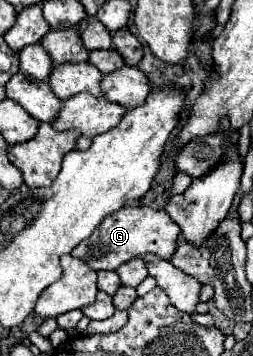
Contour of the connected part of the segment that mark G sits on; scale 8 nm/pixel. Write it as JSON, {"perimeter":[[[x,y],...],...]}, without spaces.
{"perimeter":[[[130,205],[108,215],[88,239],[84,239],[80,245],[74,247],[72,257],[82,259],[94,271],[100,269],[114,271],[118,265],[130,261],[132,257],[142,257],[146,253],[154,253],[162,259],[170,259],[176,249],[178,235],[180,235],[180,227],[168,217],[166,211],[156,211],[144,205]]]}

